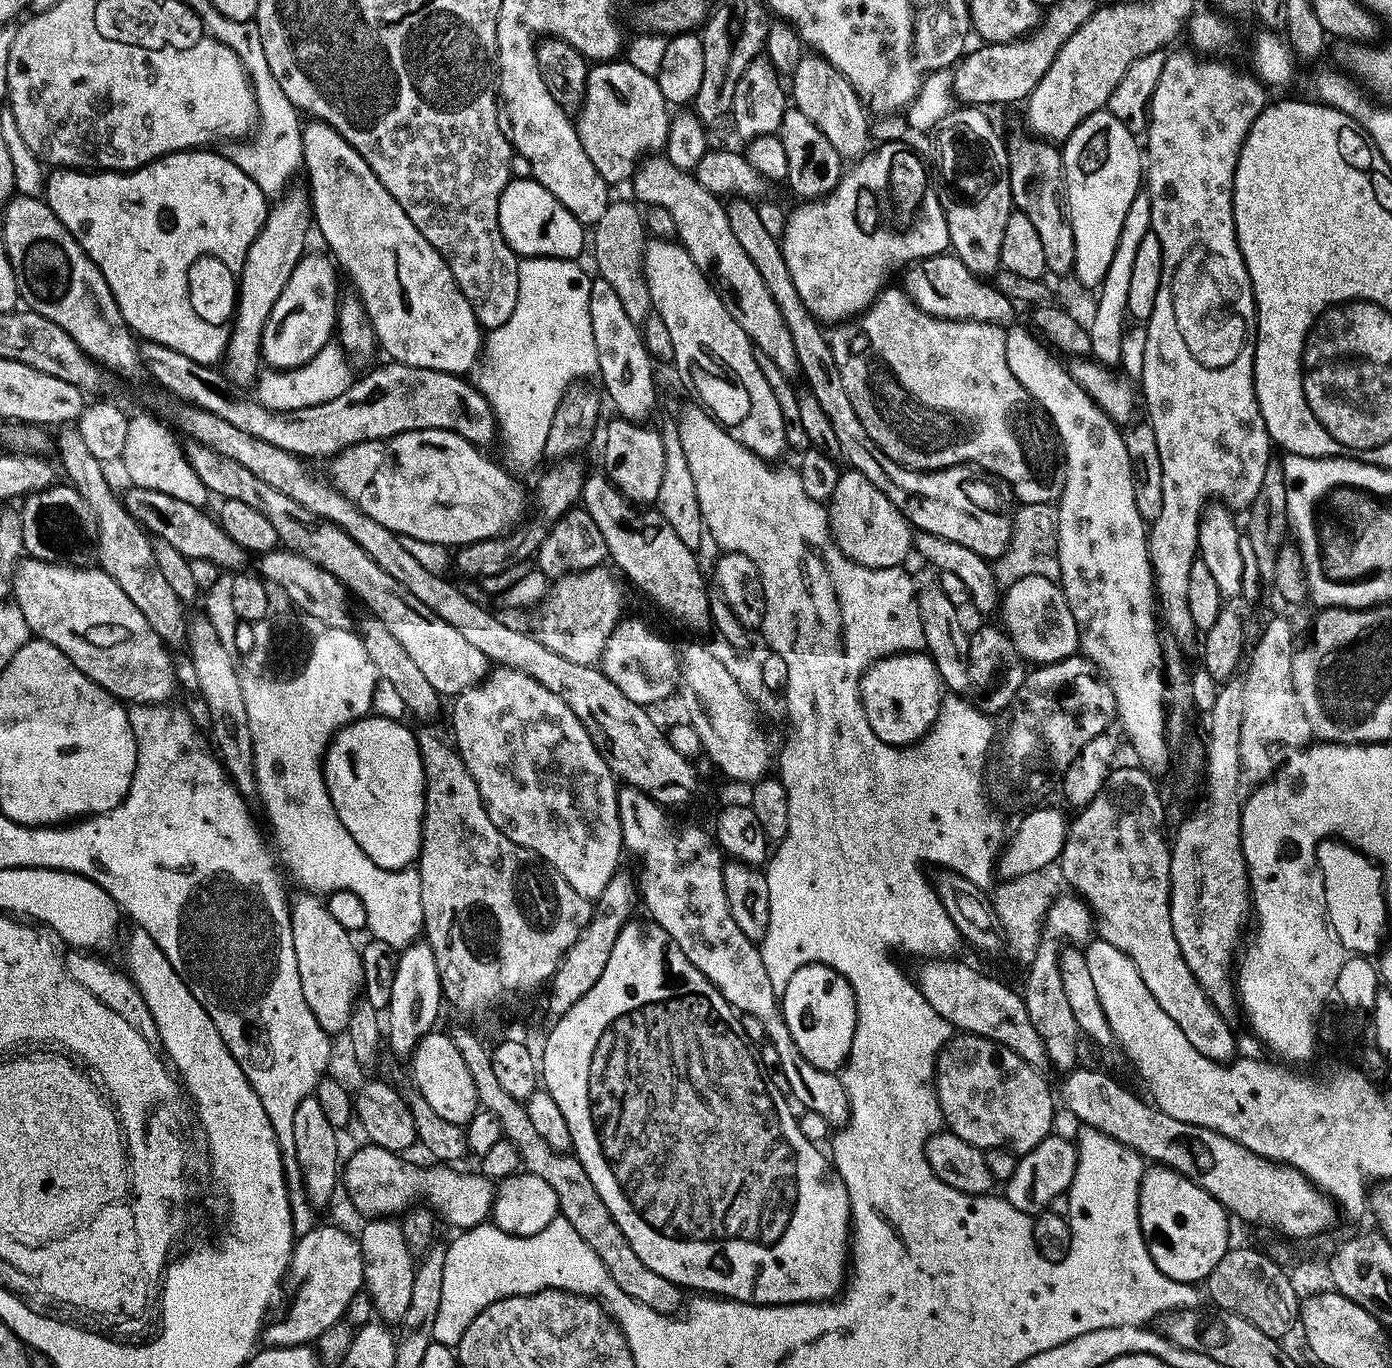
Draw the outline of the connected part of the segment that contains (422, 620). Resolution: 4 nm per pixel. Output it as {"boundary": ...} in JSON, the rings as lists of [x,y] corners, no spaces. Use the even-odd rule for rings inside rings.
{"boundary":[[[192,442],[187,445],[186,455],[194,474],[202,478],[205,489],[211,495],[213,492],[220,500],[246,502],[246,506],[254,506],[254,510],[259,510],[270,526],[274,526],[280,544],[287,551],[296,552],[322,566],[322,570],[339,578],[355,599],[357,596],[362,603],[369,604],[372,607],[371,615],[382,621],[386,630],[390,630],[390,634],[402,642],[402,650],[410,654],[418,670],[422,670],[422,675],[429,680],[430,686],[434,686],[434,690],[440,692],[441,697],[455,698],[489,675],[490,661],[486,654],[466,642],[466,638],[462,638],[462,634],[458,634],[450,622],[438,618],[438,614],[422,606],[422,602],[418,602],[414,594],[410,594],[390,574],[386,574],[386,570],[382,570],[382,566],[378,566],[378,562],[374,562],[374,558],[370,558],[370,554],[366,554],[366,550],[362,550],[362,546],[358,546],[358,542],[354,542],[346,530],[315,516],[306,510],[306,506],[294,502],[294,498],[286,498],[282,490],[274,490],[274,486],[262,482],[258,474],[250,474],[246,466],[218,455],[213,448]]]}

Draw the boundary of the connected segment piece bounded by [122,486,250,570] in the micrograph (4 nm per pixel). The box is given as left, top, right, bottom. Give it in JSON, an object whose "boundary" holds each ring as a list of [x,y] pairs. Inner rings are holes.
{"boundary":[[[128,486],[128,489],[122,492],[122,501],[130,515],[153,537],[165,540],[190,561],[209,560],[220,570],[240,570],[243,569],[240,567],[250,560],[249,553],[245,552],[242,546],[238,546],[238,542],[234,542],[234,538],[230,538],[230,534],[226,534],[226,530],[222,530],[213,517],[211,520],[204,508],[194,506],[190,502],[182,502],[182,498],[170,498],[170,494],[162,494],[158,490],[135,486]]]}

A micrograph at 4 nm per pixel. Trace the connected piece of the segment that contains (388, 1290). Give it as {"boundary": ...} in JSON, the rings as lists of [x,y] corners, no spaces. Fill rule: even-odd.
{"boundary":[[[392,1218],[369,1219],[358,1243],[364,1263],[364,1288],[372,1295],[375,1315],[384,1322],[398,1322],[409,1306],[417,1266],[410,1250],[406,1250],[406,1238],[402,1238],[399,1223]]]}

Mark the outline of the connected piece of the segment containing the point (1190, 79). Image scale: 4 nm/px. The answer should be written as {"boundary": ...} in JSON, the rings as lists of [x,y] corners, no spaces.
{"boundary":[[[1176,52],[1165,59],[1162,78],[1158,78],[1152,103],[1148,106],[1146,191],[1150,198],[1152,226],[1161,246],[1162,279],[1171,282],[1175,276],[1180,276],[1184,260],[1188,260],[1188,256],[1196,256],[1196,268],[1204,271],[1204,276],[1214,278],[1217,282],[1246,282],[1249,271],[1246,270],[1245,260],[1237,244],[1232,179],[1242,142],[1254,118],[1258,118],[1258,114],[1262,114],[1266,107],[1266,88],[1255,75],[1247,71],[1239,72],[1228,64],[1219,64],[1219,59],[1201,58],[1188,52]]]}

